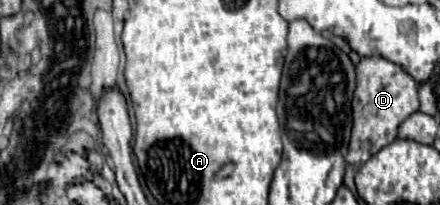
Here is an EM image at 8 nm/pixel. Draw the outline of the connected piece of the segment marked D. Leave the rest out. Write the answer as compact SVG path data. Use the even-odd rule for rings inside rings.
M362 57L356 65L358 85L352 99L352 139L346 155L346 163L362 165L380 147L386 147L396 139L398 125L418 111L418 83L396 63L384 57Z

